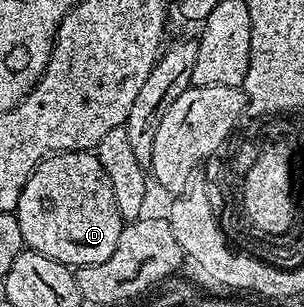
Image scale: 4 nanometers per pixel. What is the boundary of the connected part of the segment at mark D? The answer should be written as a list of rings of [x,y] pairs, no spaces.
[[[67,172],[47,192],[43,205],[31,216],[31,221],[25,224],[25,240],[31,244],[40,256],[47,256],[59,264],[65,264],[72,270],[79,268],[99,268],[107,264],[119,252],[119,243],[123,240],[125,221],[119,212],[117,198],[107,173],[96,172]]]

